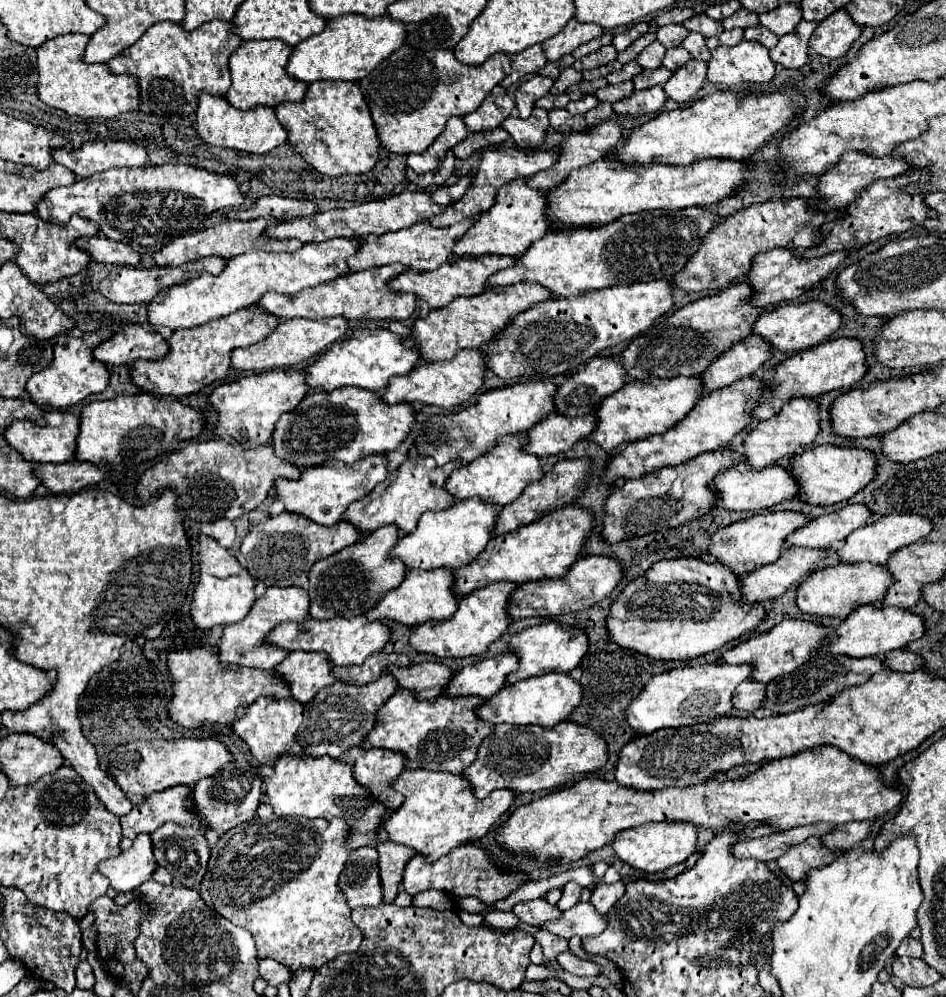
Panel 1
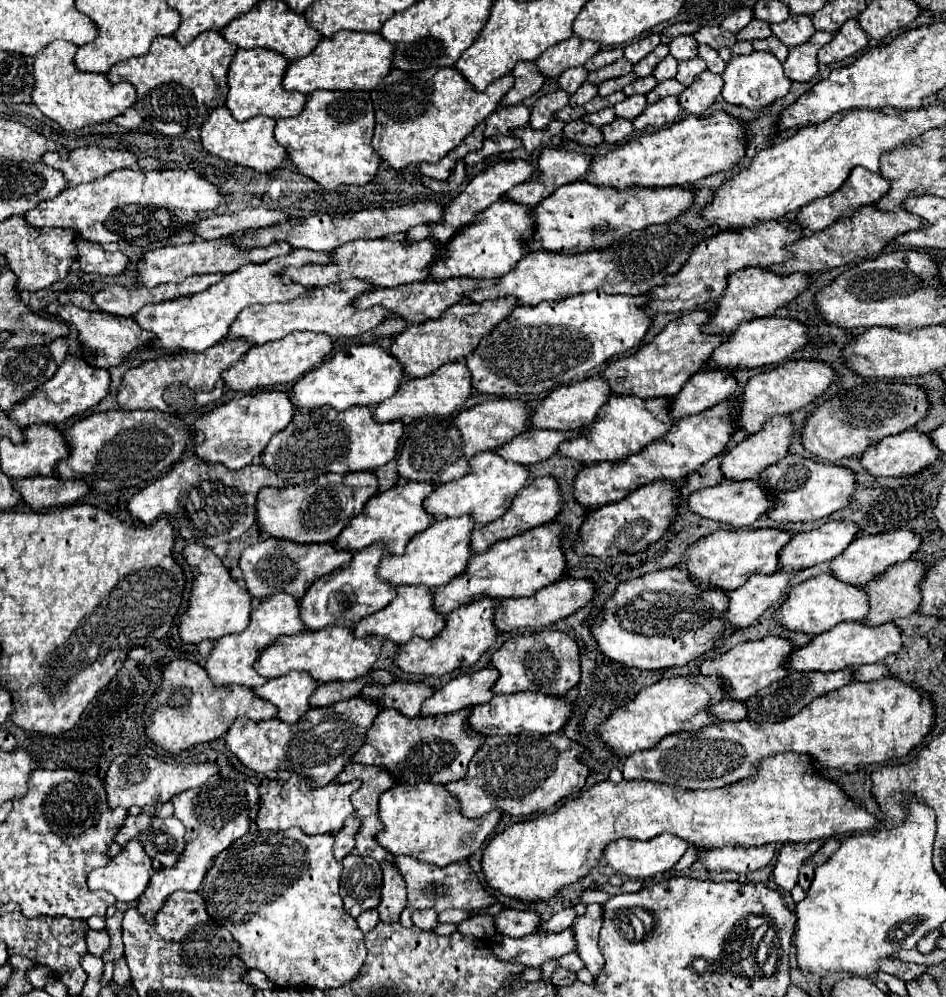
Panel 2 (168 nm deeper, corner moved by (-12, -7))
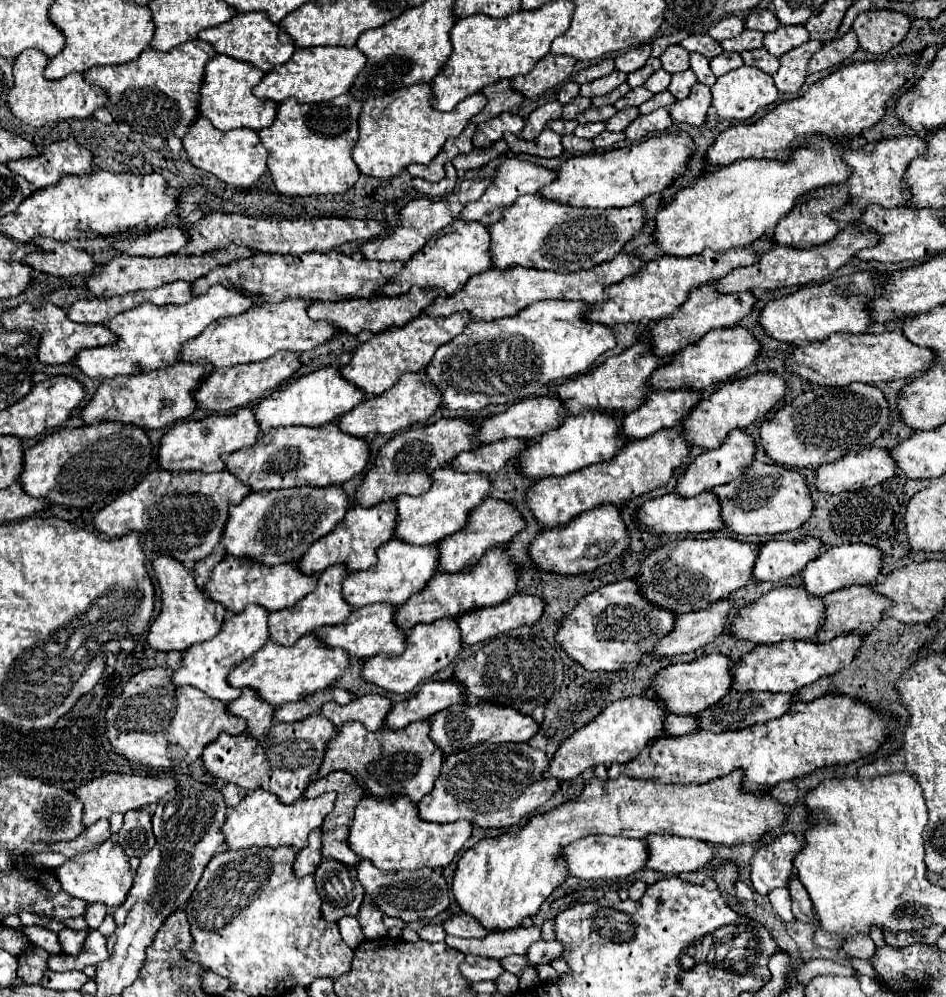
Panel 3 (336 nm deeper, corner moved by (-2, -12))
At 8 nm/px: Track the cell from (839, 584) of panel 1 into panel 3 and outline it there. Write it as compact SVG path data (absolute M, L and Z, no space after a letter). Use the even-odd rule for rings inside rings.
M784 585L776 587L770 593L762 595L756 603L740 609L732 633L740 639L754 643L780 643L786 639L806 639L812 641L824 627L826 605L824 599L810 595L802 585Z

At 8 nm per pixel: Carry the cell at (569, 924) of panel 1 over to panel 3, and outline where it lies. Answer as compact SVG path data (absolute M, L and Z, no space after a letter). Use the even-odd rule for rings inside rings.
M466 955L460 971L468 981L484 981L484 979L498 979L504 973L504 967L494 957L480 957L480 955Z

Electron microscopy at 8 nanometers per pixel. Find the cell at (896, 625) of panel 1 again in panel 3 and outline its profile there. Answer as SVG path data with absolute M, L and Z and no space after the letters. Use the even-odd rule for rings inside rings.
M858 633L840 635L828 643L814 641L782 641L776 645L760 645L752 653L742 655L742 665L734 667L732 689L740 691L772 691L772 693L794 693L800 687L812 685L824 675L834 675L854 661L862 649L864 639Z

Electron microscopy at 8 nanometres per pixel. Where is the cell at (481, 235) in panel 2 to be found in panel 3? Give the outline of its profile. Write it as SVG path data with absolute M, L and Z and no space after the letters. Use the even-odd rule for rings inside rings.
M456 219L452 225L446 225L440 233L436 233L416 257L412 257L400 273L394 275L394 279L388 283L388 289L380 295L402 295L408 293L410 287L440 287L446 293L456 293L462 289L470 275L484 273L492 269L492 257L490 257L490 233L488 227L480 221L460 221Z

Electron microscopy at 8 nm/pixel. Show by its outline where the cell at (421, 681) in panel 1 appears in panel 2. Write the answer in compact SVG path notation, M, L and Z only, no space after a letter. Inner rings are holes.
M392 682L382 688L380 696L374 700L380 708L394 708L404 716L418 716L422 702L434 690L424 684L406 684L406 682Z

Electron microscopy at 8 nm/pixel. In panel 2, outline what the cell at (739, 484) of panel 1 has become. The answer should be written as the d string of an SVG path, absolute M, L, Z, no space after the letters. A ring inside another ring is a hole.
M758 480L722 482L722 484L716 484L716 486L710 486L710 488L696 490L688 496L686 506L692 508L692 514L696 514L700 518L730 524L734 528L748 528L750 524L754 524L762 516L762 512L768 512L772 508L770 498L766 496L766 488Z

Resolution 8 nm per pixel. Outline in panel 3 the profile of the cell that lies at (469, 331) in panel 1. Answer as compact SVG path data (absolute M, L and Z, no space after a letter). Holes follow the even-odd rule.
M422 313L420 317L412 319L406 327L386 329L384 333L374 335L372 339L364 341L356 349L352 361L342 367L342 373L348 381L352 381L362 391L370 395L380 395L388 391L392 385L396 385L400 375L408 371L424 371L428 367L428 361L432 361L436 349L440 345L450 343L460 333L464 333L470 321L472 319L468 313L454 313L450 317L430 317Z

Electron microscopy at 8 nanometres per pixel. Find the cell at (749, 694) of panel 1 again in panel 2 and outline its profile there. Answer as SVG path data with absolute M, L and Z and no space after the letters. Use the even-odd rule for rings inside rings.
M718 702L708 706L708 712L716 720L744 720L746 718L746 708L742 702Z

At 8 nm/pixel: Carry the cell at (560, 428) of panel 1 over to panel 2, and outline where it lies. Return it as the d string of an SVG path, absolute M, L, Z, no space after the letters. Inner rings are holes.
M526 430L518 434L514 440L504 444L502 448L496 448L494 452L502 456L504 460L528 466L542 462L554 454L558 454L558 446L564 440L576 438L578 432L554 432L554 430Z

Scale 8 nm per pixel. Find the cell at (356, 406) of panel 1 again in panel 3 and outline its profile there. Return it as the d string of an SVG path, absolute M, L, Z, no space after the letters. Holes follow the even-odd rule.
M336 423L322 427L284 427L264 431L256 447L242 449L224 457L224 465L252 491L270 491L284 487L328 487L342 485L364 471L370 461L370 443L352 437Z

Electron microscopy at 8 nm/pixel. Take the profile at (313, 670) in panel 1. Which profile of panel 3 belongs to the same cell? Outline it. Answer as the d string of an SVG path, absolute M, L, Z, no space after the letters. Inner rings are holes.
M242 689L242 695L228 705L228 711L238 717L244 717L248 721L246 735L264 739L268 735L270 727L274 725L276 707L268 705L268 701L258 697L256 689Z

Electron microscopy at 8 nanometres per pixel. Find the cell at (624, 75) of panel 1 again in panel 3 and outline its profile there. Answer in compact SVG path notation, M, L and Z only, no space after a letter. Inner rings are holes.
M634 87L634 89L630 89L624 97L620 97L620 99L614 103L614 107L616 107L616 109L624 109L624 107L638 107L640 103L648 101L650 97L652 97L652 93L650 93L646 87Z

